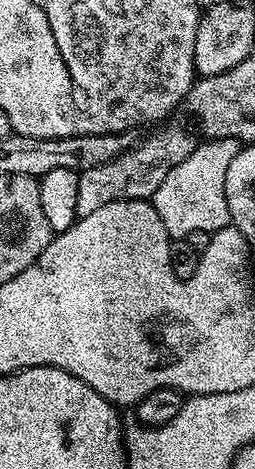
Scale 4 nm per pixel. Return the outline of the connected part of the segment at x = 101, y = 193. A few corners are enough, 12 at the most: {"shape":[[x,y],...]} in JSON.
{"shape":[[163,128],[79,173],[76,217],[150,200],[193,154],[192,129]]}

